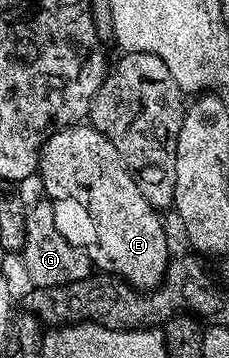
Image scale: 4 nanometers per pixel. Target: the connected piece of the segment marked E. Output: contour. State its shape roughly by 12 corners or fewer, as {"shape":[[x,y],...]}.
{"shape":[[89,124],[37,173],[60,236],[137,290],[172,251],[159,211]]}

